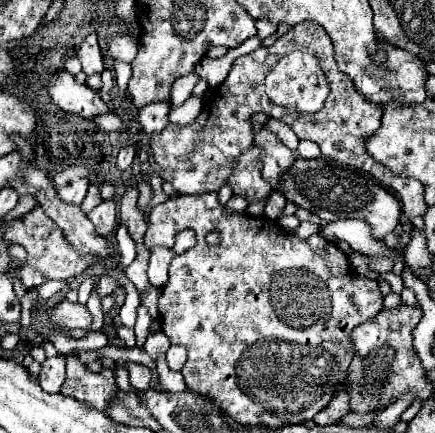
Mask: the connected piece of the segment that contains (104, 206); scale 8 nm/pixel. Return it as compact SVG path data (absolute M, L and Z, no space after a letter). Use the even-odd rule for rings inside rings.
M105 200L97 208L87 212L87 218L95 224L97 232L105 238L109 238L113 234L113 230L117 228L117 218L115 216L117 216L117 210L115 210L115 204L111 200Z

